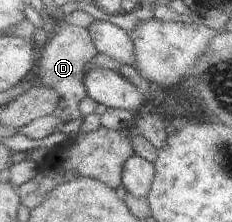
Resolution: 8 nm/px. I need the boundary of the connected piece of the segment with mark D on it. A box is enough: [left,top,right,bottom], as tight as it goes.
[35,23,100,123]

